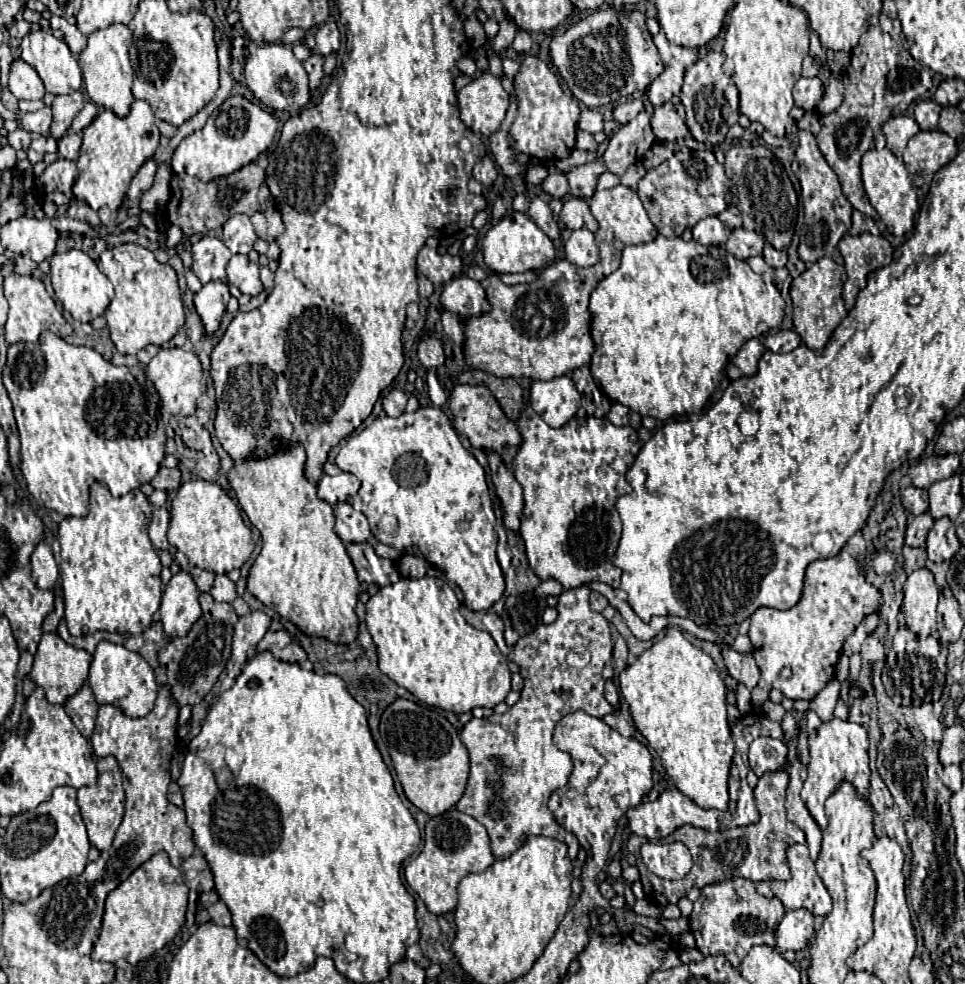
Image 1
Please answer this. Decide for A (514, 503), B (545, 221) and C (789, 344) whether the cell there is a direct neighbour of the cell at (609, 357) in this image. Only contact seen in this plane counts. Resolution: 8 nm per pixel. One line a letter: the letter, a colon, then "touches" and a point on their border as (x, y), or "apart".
A: apart
B: apart
C: touches (770, 332)

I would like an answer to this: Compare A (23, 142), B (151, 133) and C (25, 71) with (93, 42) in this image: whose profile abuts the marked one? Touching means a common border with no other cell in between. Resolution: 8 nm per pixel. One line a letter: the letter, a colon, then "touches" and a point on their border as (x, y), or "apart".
A: apart
B: touches (116, 113)
C: apart

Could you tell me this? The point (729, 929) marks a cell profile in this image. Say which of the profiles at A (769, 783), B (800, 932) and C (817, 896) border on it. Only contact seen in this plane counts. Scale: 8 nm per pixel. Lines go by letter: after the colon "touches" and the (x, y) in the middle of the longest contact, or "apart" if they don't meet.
A: touches (729, 879)
B: touches (776, 928)
C: touches (781, 902)

